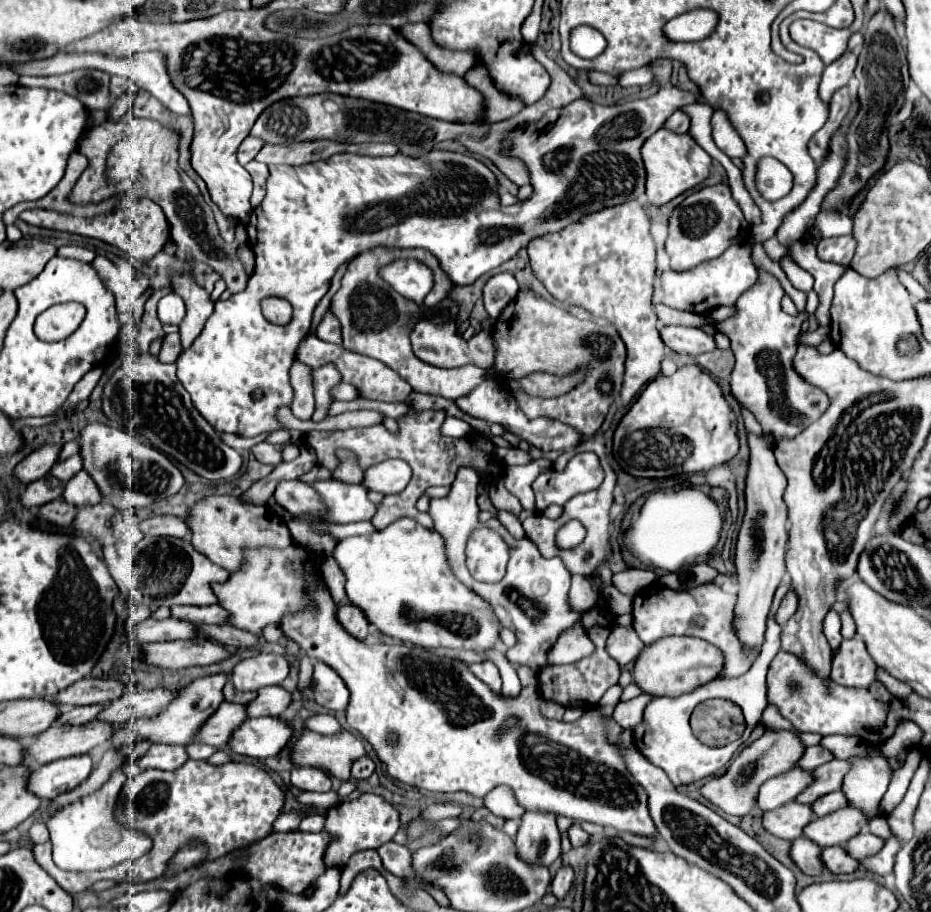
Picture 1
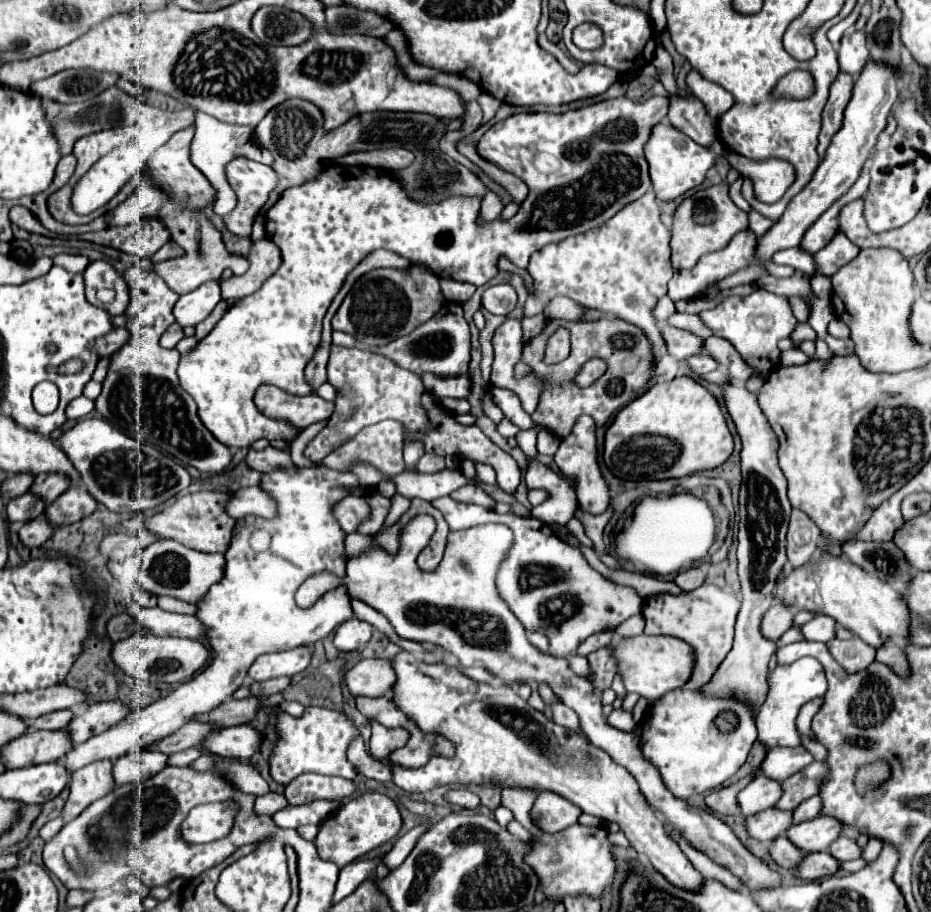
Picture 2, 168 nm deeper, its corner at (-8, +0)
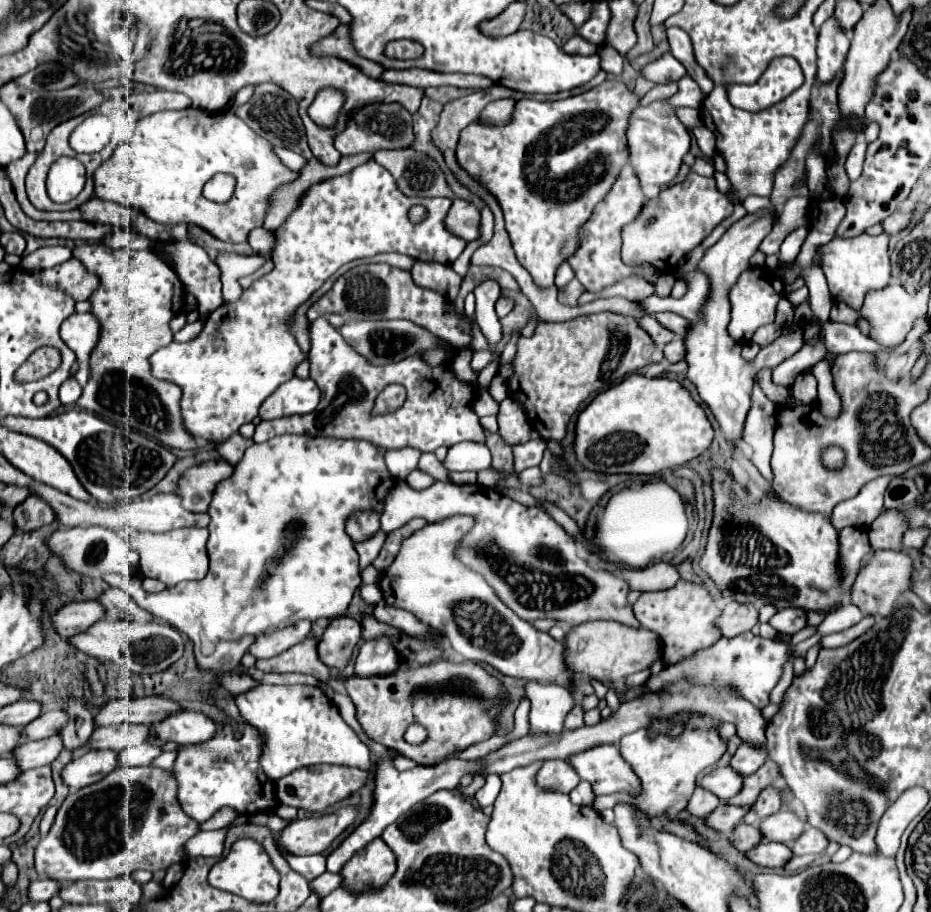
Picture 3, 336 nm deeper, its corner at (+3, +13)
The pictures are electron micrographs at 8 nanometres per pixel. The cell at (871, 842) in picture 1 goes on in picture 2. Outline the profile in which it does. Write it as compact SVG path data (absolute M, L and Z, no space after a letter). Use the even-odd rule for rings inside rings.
M839 836L831 846L829 846L829 850L827 850L833 858L837 858L837 860L855 860L855 858L859 858L861 856L861 848L857 846L857 842L849 842L849 838L843 838L843 836Z

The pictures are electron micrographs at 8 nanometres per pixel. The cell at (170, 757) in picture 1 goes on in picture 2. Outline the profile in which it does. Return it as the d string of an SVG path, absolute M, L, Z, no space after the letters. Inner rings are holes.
M131 752L113 762L113 782L115 786L143 782L155 776L167 766L167 754L159 752Z

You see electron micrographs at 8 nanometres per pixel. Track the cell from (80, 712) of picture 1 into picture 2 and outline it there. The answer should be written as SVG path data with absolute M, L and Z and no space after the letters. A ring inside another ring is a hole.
M71 710L49 712L49 714L39 716L33 722L29 722L27 730L61 730L67 726L67 722L71 722L71 718L73 718Z

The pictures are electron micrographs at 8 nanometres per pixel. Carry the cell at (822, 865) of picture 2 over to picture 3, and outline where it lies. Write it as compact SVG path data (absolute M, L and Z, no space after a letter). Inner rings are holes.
M764 841L762 845L748 851L746 857L752 859L756 865L762 865L768 869L782 869L792 859L792 849L788 845Z

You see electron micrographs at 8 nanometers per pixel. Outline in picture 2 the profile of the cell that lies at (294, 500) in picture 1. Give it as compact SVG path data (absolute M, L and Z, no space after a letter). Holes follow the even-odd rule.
M351 496L351 498L345 498L345 502L341 502L339 506L335 506L335 516L339 520L339 524L343 526L343 530L347 534L351 532L357 532L359 524L363 520L367 520L371 514L369 510L369 504L359 498L359 496Z

